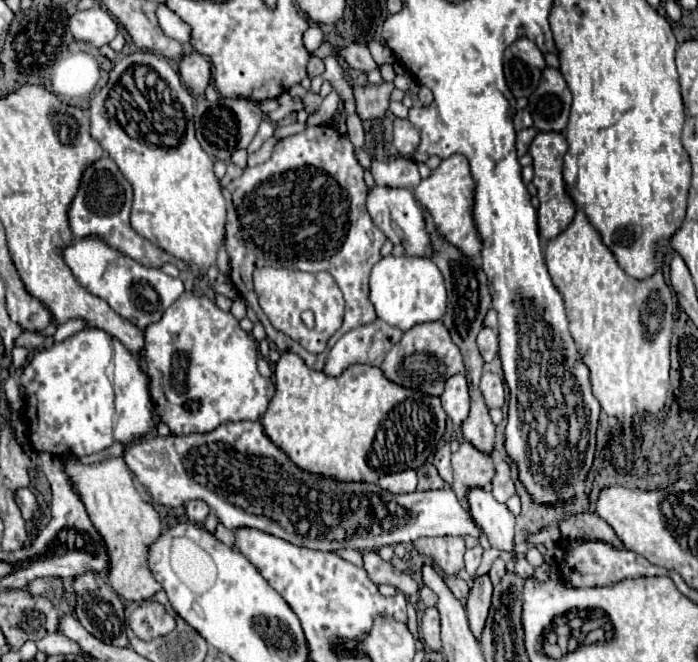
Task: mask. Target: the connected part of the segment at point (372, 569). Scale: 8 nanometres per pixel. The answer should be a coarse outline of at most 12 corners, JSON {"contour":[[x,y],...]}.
{"contour":[[364,552],[364,570],[374,584],[390,584],[406,596],[420,588],[376,552]]}

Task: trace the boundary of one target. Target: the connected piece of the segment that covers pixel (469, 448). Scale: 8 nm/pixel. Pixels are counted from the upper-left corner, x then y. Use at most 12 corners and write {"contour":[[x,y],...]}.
{"contour":[[462,442],[452,454],[454,482],[470,512],[468,490],[486,486],[494,476],[492,456]]}

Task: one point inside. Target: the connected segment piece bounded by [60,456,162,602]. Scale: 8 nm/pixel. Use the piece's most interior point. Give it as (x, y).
(128, 525)

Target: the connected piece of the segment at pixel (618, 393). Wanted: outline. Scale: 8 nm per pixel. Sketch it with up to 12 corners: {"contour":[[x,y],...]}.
{"contour":[[582,210],[544,244],[602,410],[660,412],[672,290]]}

